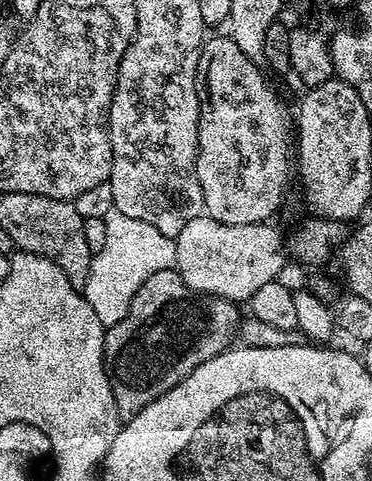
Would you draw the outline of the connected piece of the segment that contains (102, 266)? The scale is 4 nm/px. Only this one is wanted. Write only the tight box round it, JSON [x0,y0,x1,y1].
[82,210,176,330]

